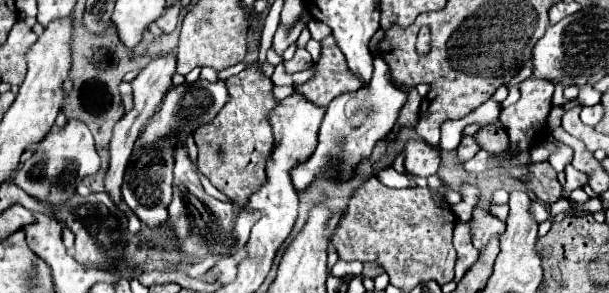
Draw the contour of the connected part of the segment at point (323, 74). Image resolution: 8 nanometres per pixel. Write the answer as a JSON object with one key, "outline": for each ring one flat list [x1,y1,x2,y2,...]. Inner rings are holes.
{"outline":[[333,35,321,41,321,57,313,67,315,75,307,83,303,83,297,93,301,93,303,97,307,97,307,101,313,101,315,105,329,105,333,97,359,87,357,79,349,75,345,55,337,47]]}

